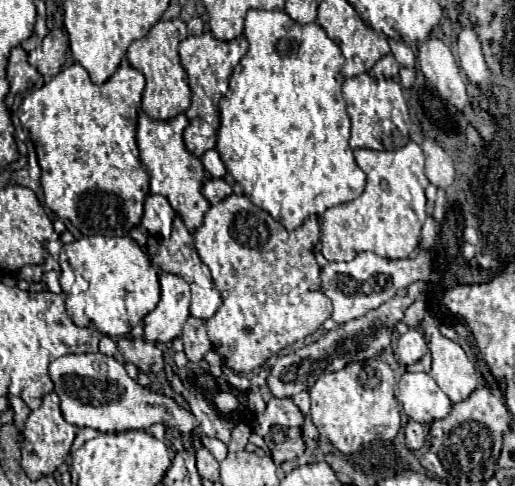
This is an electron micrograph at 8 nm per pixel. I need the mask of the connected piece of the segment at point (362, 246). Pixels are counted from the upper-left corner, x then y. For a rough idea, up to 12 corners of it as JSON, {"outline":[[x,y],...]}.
{"outline":[[354,150],[364,192],[322,216],[330,262],[398,260],[427,219],[424,152]]}

